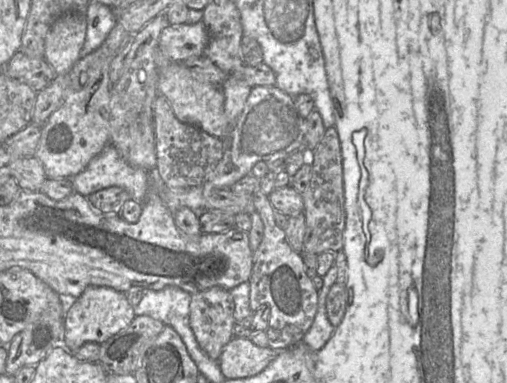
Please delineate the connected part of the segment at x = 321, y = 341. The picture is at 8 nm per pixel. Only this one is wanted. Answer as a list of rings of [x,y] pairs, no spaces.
[[[333,265],[322,279],[323,286],[318,290],[317,311],[314,320],[302,338],[302,342],[312,351],[319,351],[323,348],[335,330],[327,317],[326,298],[330,288],[336,282],[336,267]]]

